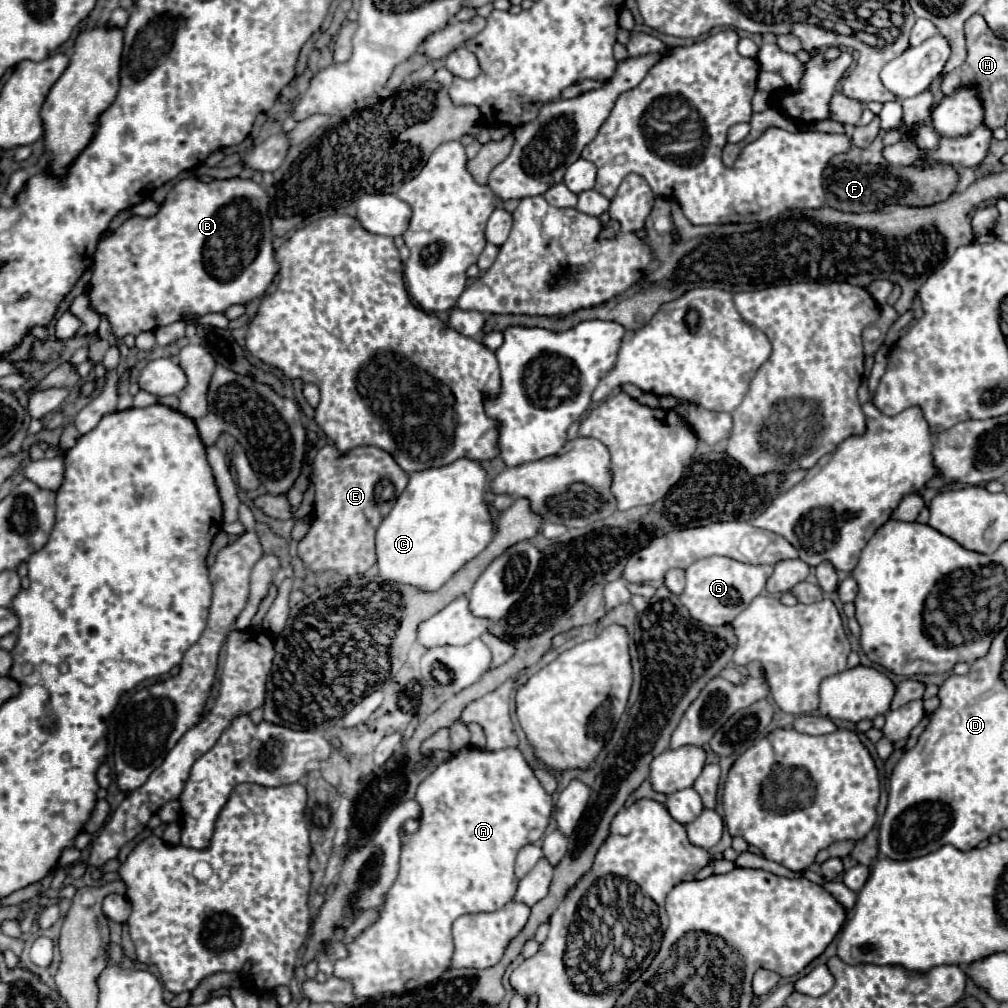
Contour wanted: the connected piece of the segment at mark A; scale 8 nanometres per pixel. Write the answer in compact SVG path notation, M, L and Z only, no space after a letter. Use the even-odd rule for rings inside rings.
M469 746L455 752L449 762L437 766L419 784L415 800L421 806L421 828L411 836L401 836L399 876L387 894L381 918L347 946L347 958L335 962L335 976L351 980L355 994L363 998L413 990L449 970L453 956L451 924L463 914L495 912L513 900L517 886L517 876L513 874L515 856L519 848L543 836L553 812L551 796L517 748L487 752Z

